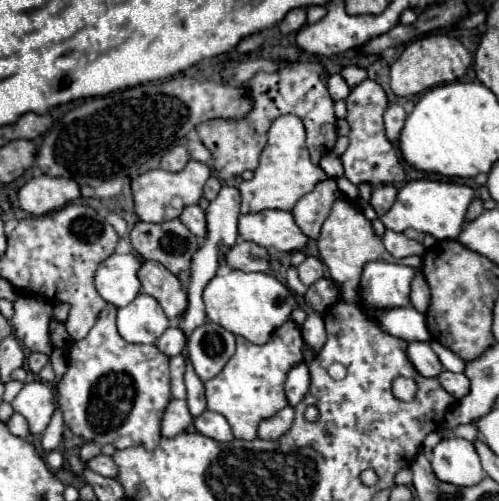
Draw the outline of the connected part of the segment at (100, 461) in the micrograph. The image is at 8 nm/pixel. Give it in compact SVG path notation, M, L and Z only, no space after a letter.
M97 455L97 457L89 459L87 465L89 465L91 471L95 471L95 473L99 473L103 477L115 477L117 475L117 465L107 455Z

